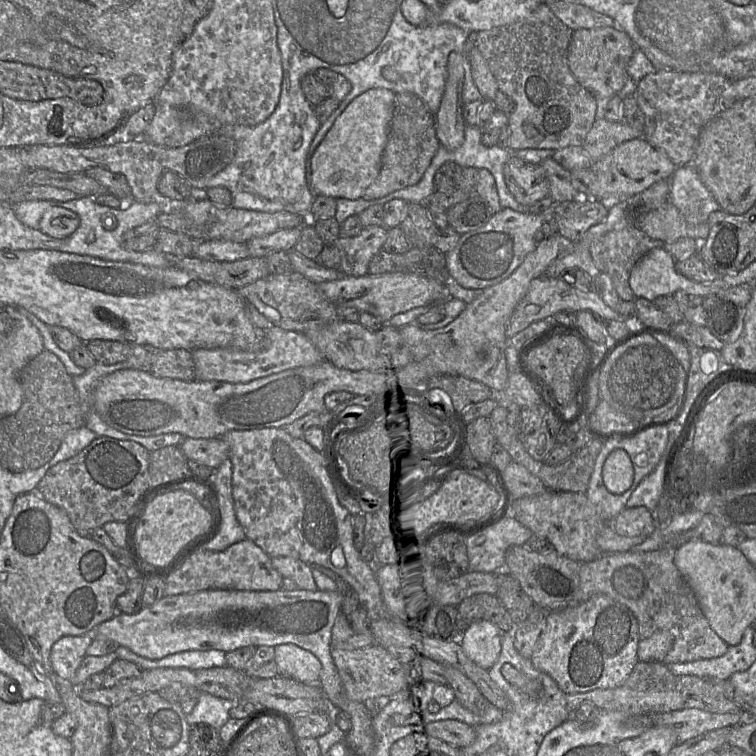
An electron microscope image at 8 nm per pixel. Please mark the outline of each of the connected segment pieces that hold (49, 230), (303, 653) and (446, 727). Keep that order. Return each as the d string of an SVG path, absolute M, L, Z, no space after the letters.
M54 206L42 215L39 231L53 238L65 239L77 230L79 224L80 218L75 212Z
M280 644L274 651L278 675L305 684L318 683L321 663L313 653L295 644Z
M456 719L434 721L425 726L425 733L446 743L464 748L476 738L475 728Z

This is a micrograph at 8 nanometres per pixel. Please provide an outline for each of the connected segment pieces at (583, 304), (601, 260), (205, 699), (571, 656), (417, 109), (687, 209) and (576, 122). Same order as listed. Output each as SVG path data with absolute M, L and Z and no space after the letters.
M538 277L531 281L529 289L523 299L517 304L507 322L505 334L507 339L512 338L528 327L531 323L552 318L563 310L590 311L603 321L626 321L616 310L611 309L601 298L599 293L592 288L578 288L565 282L561 277Z
M626 226L619 230L612 230L595 240L590 246L590 253L598 270L611 277L619 298L623 301L634 301L636 297L629 285L632 269L649 251L662 248L664 244L661 240L650 238L639 227Z
M200 692L198 702L192 712L186 715L186 720L189 726L196 723L208 723L220 729L230 718L229 711L235 702L239 701L229 701Z
M596 594L572 607L548 613L530 660L548 674L565 694L584 693L621 685L638 663L638 622L623 604Z
M411 92L396 93L387 144L382 153L380 172L378 177L367 187L362 198L374 200L416 185L430 166L439 147L435 115L415 94Z
M693 164L676 168L670 178L670 202L692 225L706 223L712 212L721 209Z
M547 4L538 6L516 23L476 33L475 46L487 62L499 90L515 102L515 108L508 118L508 149L512 152L523 149L556 151L568 146L582 146L595 122L597 98L577 81L568 64L568 50L573 33Z

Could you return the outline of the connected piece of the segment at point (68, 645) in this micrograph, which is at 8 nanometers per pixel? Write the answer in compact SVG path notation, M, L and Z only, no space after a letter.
M91 633L63 636L57 640L50 651L50 662L54 672L63 679L71 680L92 641Z

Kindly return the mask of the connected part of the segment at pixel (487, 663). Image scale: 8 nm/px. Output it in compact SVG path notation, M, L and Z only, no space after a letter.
M488 620L474 621L463 631L462 649L475 664L489 670L499 658L502 634L500 628Z

